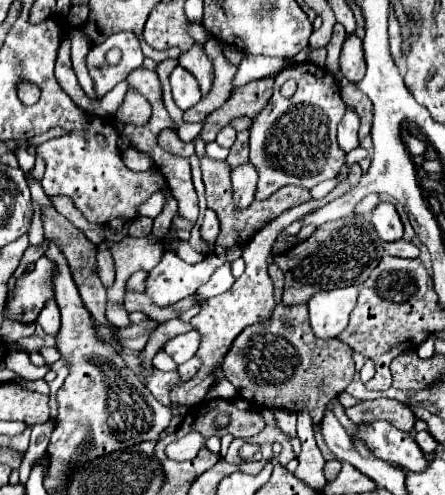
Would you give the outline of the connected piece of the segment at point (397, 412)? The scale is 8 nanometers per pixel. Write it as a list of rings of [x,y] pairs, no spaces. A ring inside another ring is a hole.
[[[379,398],[379,400],[363,400],[357,406],[345,408],[345,414],[353,422],[375,422],[375,420],[387,420],[395,428],[401,428],[403,432],[409,432],[415,436],[413,424],[415,416],[409,410],[407,404],[399,400],[389,400],[389,398]]]

